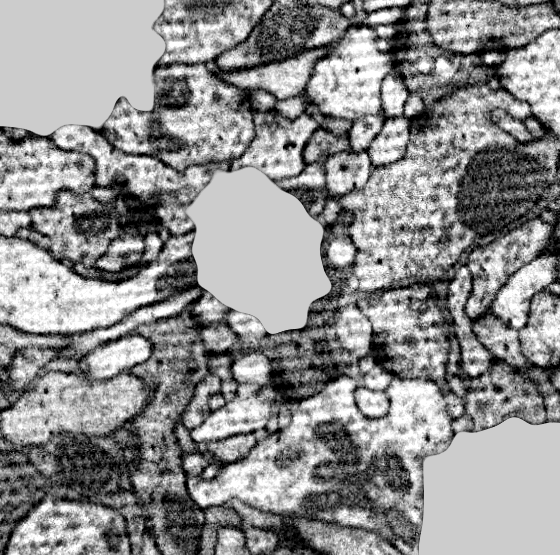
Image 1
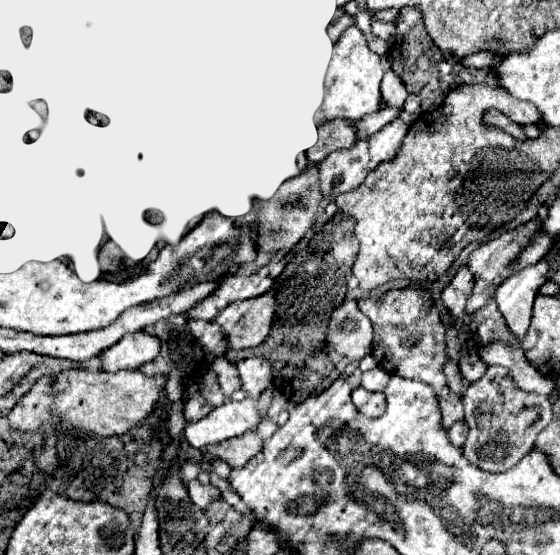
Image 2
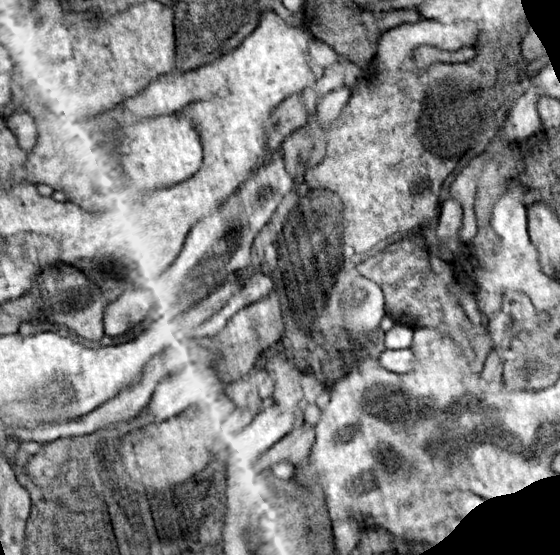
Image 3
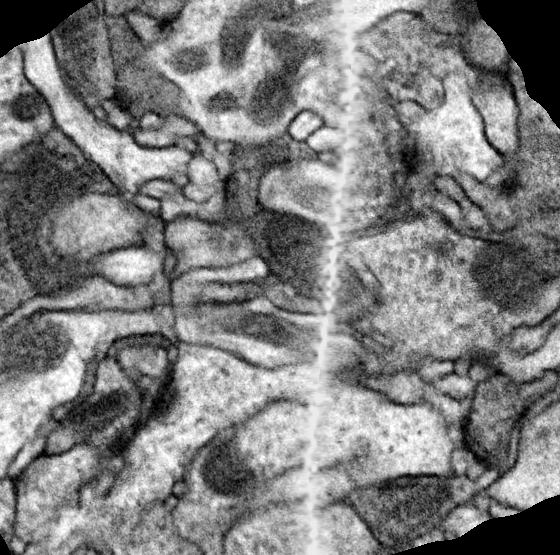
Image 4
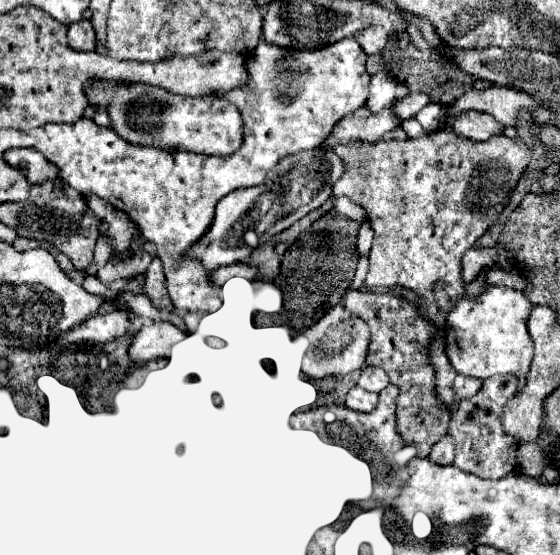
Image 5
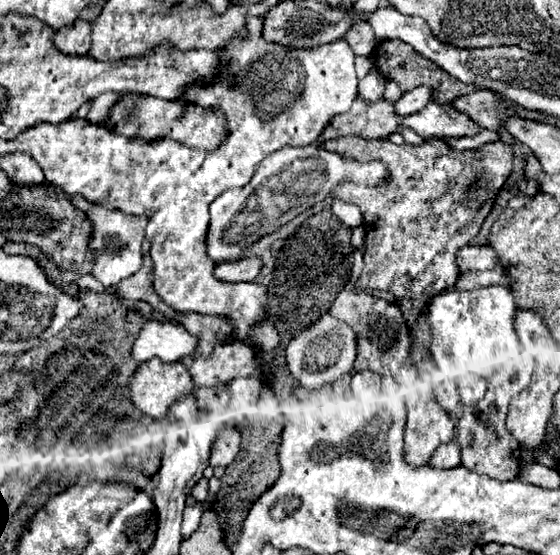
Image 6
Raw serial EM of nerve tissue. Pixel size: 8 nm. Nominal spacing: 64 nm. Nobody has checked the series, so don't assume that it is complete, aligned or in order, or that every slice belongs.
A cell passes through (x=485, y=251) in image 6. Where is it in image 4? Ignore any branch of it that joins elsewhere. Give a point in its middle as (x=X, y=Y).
(x=448, y=207)

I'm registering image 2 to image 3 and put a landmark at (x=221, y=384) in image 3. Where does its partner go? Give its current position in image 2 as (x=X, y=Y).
(x=194, y=367)

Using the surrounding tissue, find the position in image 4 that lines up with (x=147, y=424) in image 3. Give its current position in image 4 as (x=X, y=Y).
(x=84, y=263)

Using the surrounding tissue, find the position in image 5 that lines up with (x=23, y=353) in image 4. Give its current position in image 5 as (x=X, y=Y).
(x=13, y=310)

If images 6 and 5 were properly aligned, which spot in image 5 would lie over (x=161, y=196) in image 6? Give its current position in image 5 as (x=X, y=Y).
(x=170, y=194)

